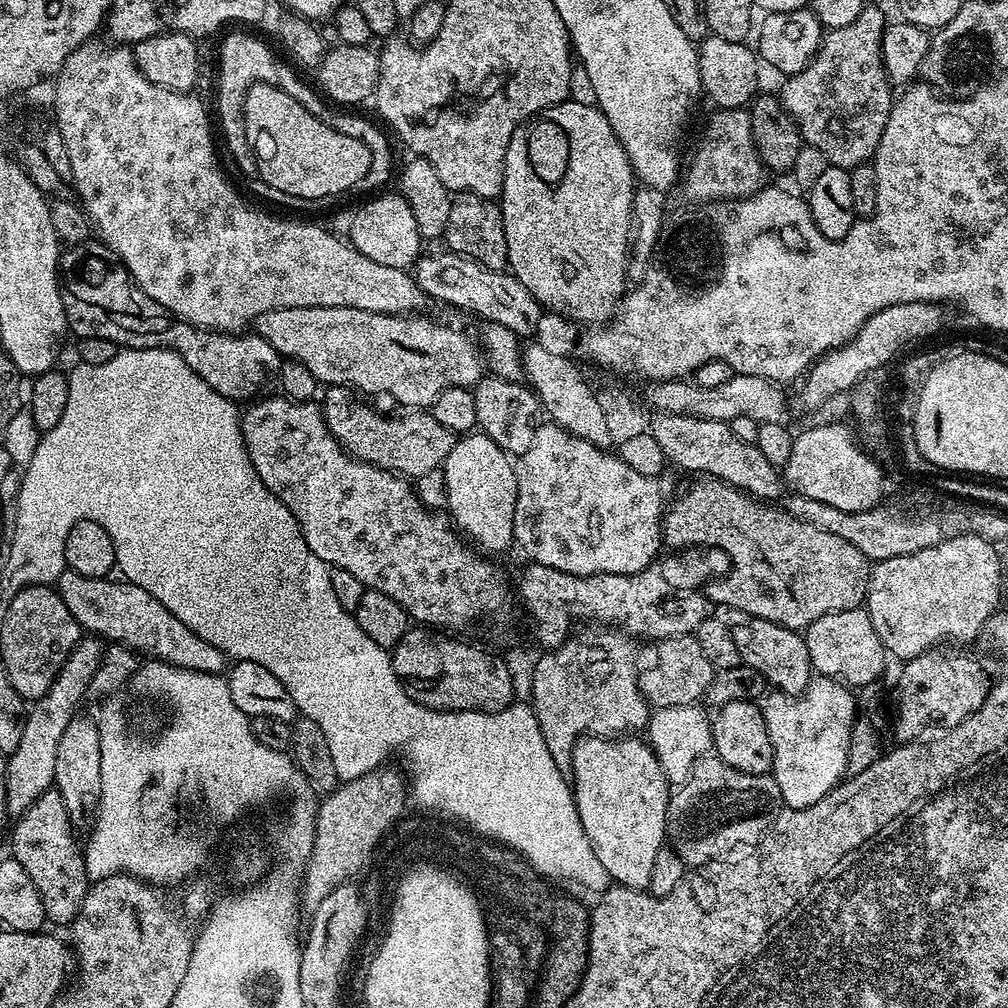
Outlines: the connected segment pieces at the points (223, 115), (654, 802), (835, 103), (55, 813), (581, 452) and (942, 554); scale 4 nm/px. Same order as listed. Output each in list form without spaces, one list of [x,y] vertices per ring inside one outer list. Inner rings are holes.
[[[232,32],[220,44],[220,81],[217,82],[216,88],[216,108],[220,111],[220,128],[224,131],[224,140],[228,143],[228,148],[232,151],[232,156],[236,159],[236,164],[244,172],[250,174],[256,172],[256,160],[253,158],[251,151],[249,151],[248,139],[244,136],[244,95],[248,92],[251,84],[274,84],[278,88],[283,88],[286,94],[290,94],[290,98],[294,98],[298,102],[302,102],[302,106],[306,106],[306,110],[310,110],[310,114],[314,114],[322,122],[326,122],[326,126],[330,126],[334,130],[338,130],[338,134],[347,134],[350,138],[358,138],[358,142],[362,142],[362,146],[366,146],[366,150],[370,150],[370,170],[366,174],[363,187],[376,188],[372,190],[380,190],[388,179],[393,179],[394,168],[392,172],[392,159],[394,153],[391,146],[388,144],[389,133],[383,127],[375,128],[368,120],[363,120],[360,116],[355,116],[355,111],[341,110],[339,107],[330,106],[327,99],[322,98],[319,91],[312,92],[312,88],[308,84],[303,84],[302,81],[296,77],[296,72],[292,68],[288,68],[288,64],[284,60],[279,60],[262,41],[256,36],[247,36],[244,32]]]
[[[632,734],[619,738],[607,736],[586,736],[576,744],[572,755],[571,777],[574,780],[576,809],[588,840],[592,843],[594,854],[602,866],[606,866],[609,877],[617,885],[626,888],[647,889],[650,882],[650,869],[654,866],[654,857],[665,844],[668,827],[668,801],[670,785],[656,753],[650,743]]]
[[[864,7],[862,14],[858,14],[850,26],[831,29],[821,39],[816,57],[801,72],[787,77],[783,81],[784,89],[778,92],[778,100],[794,118],[803,143],[807,147],[822,150],[831,167],[851,170],[859,164],[867,164],[875,157],[878,142],[882,142],[882,130],[886,130],[886,122],[894,103],[894,88],[882,58],[885,27],[886,19],[882,9]]]
[[[55,790],[44,792],[21,814],[15,824],[11,829],[11,855],[22,862],[26,874],[30,874],[34,886],[38,886],[45,917],[51,923],[53,920],[56,924],[67,925],[80,913],[90,887],[90,877],[84,865],[82,844],[76,841],[77,833],[62,802],[62,794]]]
[[[544,422],[539,425],[536,429],[536,433],[534,434],[534,442],[530,442],[530,450],[526,450],[524,452],[524,455],[519,457],[518,460],[518,467],[516,469],[516,481],[518,482],[518,498],[516,499],[516,510],[514,512],[514,540],[515,543],[518,545],[520,544],[520,548],[522,551],[525,552],[526,555],[529,557],[527,558],[531,563],[534,564],[541,564],[542,566],[550,566],[554,570],[562,570],[563,572],[569,572],[570,574],[574,574],[575,576],[597,576],[598,574],[618,574],[619,576],[632,576],[635,575],[637,572],[644,571],[645,568],[651,568],[653,567],[654,561],[652,560],[656,556],[656,551],[659,550],[659,548],[662,548],[662,517],[666,511],[666,500],[664,504],[664,488],[659,483],[661,482],[657,477],[654,476],[647,476],[646,474],[638,474],[638,470],[634,470],[630,466],[626,466],[626,462],[622,462],[619,458],[619,455],[613,454],[612,456],[611,451],[605,450],[603,448],[598,447],[598,445],[591,444],[591,442],[583,440],[581,437],[575,436],[574,433],[568,432],[566,429],[561,428],[558,424],[553,422]],[[570,492],[588,492],[588,496],[590,498],[594,498],[594,508],[598,508],[598,516],[602,518],[602,520],[610,520],[612,524],[614,524],[614,536],[612,536],[612,544],[610,544],[610,550],[608,550],[608,544],[606,544],[606,548],[600,548],[600,552],[594,552],[594,554],[578,554],[578,552],[570,552],[570,536],[566,536],[566,518],[562,516],[562,514],[568,514],[566,510],[568,510],[568,502],[572,500],[570,498]]]
[[[965,534],[944,540],[926,550],[918,550],[914,554],[879,561],[870,572],[866,611],[885,649],[891,655],[893,652],[900,662],[907,662],[940,646],[943,640],[972,640],[976,635],[980,636],[984,624],[1002,604],[1000,556],[996,548],[993,541]]]

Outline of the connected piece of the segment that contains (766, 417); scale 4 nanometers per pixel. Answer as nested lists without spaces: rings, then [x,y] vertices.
[[[734,374],[730,382],[713,388],[700,388],[687,379],[661,380],[653,383],[652,404],[660,412],[668,412],[672,416],[697,416],[707,420],[723,420],[731,422],[739,416],[749,416],[760,424],[783,421],[784,396],[777,385],[770,380],[763,380],[760,376],[742,376]]]

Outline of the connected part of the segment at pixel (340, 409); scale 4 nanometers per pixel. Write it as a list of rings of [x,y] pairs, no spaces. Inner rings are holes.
[[[329,385],[320,402],[324,421],[342,448],[355,459],[378,465],[410,480],[443,465],[453,448],[455,433],[446,429],[426,410],[412,410],[388,418],[366,404],[358,404],[355,391],[349,385]],[[325,392],[325,394],[324,394]],[[324,396],[324,400],[323,400]]]

